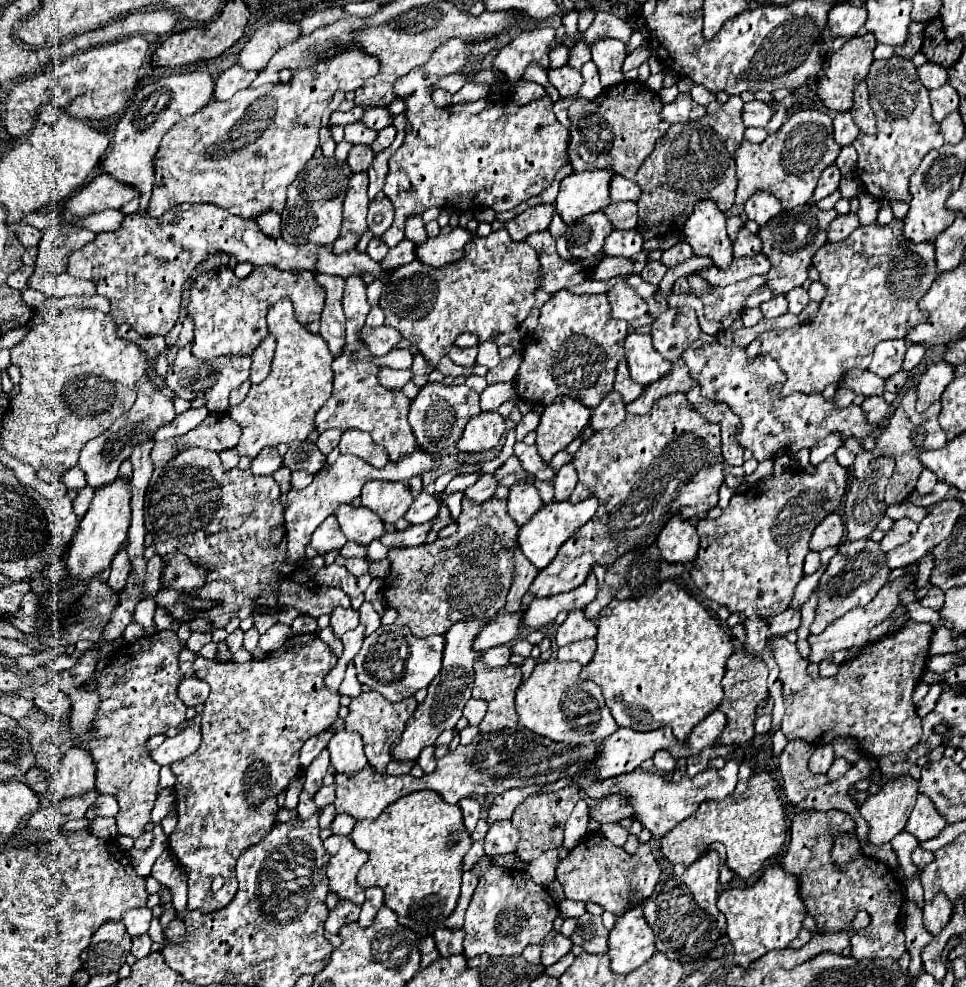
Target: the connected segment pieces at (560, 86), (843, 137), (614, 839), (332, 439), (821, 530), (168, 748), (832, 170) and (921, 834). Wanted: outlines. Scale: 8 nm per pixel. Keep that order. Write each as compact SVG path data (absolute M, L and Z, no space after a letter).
M570 66L548 70L548 78L550 78L552 86L556 86L556 90L560 92L562 98L574 96L582 86L582 74L578 70L572 70Z
M836 114L836 118L834 118L834 140L840 146L852 144L858 138L858 134L860 134L860 130L854 124L850 114Z
M604 824L604 826L600 826L600 834L604 834L616 846L624 846L624 842L628 838L626 828L622 828L620 824Z
M326 430L326 432L320 434L320 438L318 438L316 444L318 444L318 448L320 448L324 454L330 454L330 452L338 446L340 436L342 436L342 430Z
M830 514L826 516L814 530L812 534L812 540L810 540L810 550L824 550L828 546L836 546L840 544L842 540L842 534L844 534L844 522L840 518L840 514Z
M192 724L190 728L184 728L180 730L174 738L166 738L164 744L156 750L152 750L152 760L160 766L170 766L172 762L176 760L182 760L186 756L190 756L192 752L198 750L200 746L200 726L198 724Z
M836 164L828 166L822 174L820 174L820 180L818 180L818 186L816 186L816 192L812 194L812 198L808 200L808 204L816 204L818 200L822 200L824 196L832 194L836 188L838 188L838 182L840 182L840 170Z
M918 794L916 806L914 806L904 830L910 832L912 836L916 836L920 842L924 842L924 840L938 836L944 828L946 828L946 822L944 822L944 818L940 818L940 814L936 814L932 800L924 794Z

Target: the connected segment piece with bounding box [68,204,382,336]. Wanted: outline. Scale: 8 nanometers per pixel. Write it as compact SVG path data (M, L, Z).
M178 204L160 218L150 218L142 214L124 216L122 226L114 232L98 232L92 242L84 246L84 250L76 250L68 262L68 274L76 278L92 280L98 288L98 294L110 298L110 314L116 324L130 324L138 334L160 334L166 336L176 324L180 310L180 292L184 290L184 282L190 278L190 272L196 268L200 260L206 260L210 254L226 252L234 256L238 262L250 262L254 266L276 266L278 270L310 270L314 274L332 274L340 278L348 278L352 274L372 272L374 278L382 278L382 270L378 262L372 262L366 252L350 250L346 254L334 254L332 244L286 244L282 238L268 238L256 226L256 220L246 220L240 216L232 216L226 210L210 204Z

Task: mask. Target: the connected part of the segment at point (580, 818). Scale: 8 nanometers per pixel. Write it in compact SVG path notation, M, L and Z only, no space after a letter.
M582 800L580 804L576 804L574 812L570 814L570 818L566 822L564 848L572 850L572 846L576 846L576 842L580 842L582 836L586 834L586 828L588 828L588 804L586 804L586 800Z

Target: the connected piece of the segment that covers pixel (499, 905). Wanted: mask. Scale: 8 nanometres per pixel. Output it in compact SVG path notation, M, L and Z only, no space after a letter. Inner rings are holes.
M492 866L490 870L482 872L478 878L476 892L472 896L472 902L466 910L466 922L464 922L464 954L466 958L474 958L480 954L488 956L520 956L522 950L530 944L540 944L548 932L554 926L558 908L548 890L540 884L536 884L526 870L514 870L514 868L500 868Z

